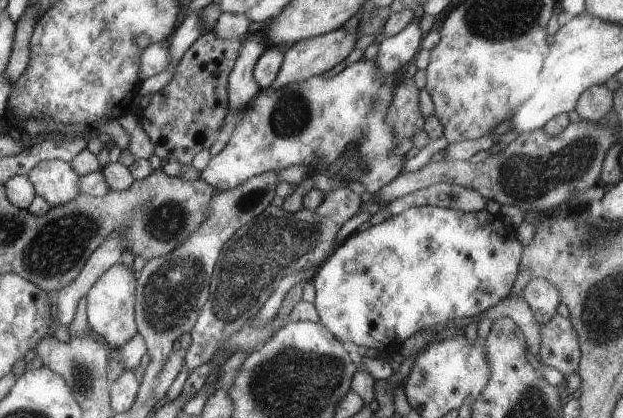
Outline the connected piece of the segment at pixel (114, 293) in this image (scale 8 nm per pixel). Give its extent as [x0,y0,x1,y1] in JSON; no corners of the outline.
[86,263,139,346]

